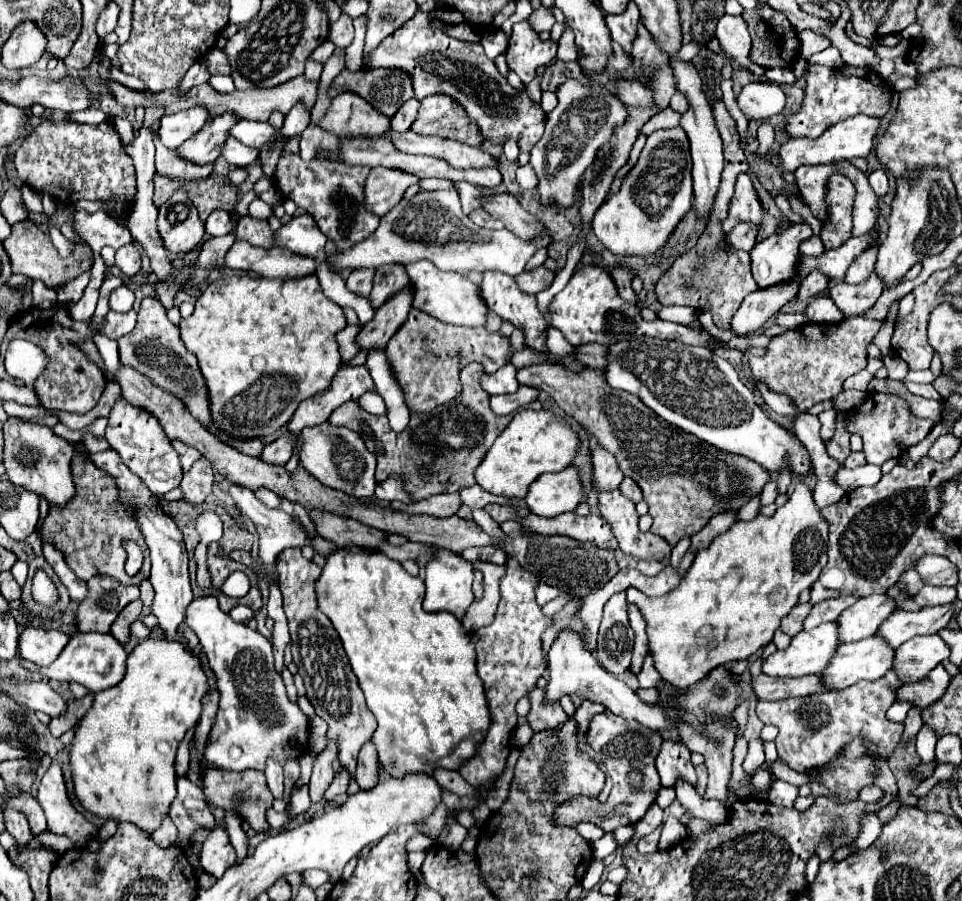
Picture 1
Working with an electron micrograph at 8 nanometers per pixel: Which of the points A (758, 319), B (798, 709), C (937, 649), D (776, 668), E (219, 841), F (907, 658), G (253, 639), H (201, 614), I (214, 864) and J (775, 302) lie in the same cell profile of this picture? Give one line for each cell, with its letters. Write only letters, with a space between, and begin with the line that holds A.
A J
B
C F
D
E I
G H

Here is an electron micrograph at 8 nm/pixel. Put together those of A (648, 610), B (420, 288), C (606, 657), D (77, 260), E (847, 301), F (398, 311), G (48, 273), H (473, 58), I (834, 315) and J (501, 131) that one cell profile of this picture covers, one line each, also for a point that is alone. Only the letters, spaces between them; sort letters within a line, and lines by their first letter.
A
B
C
D G
E
F
H J
I

